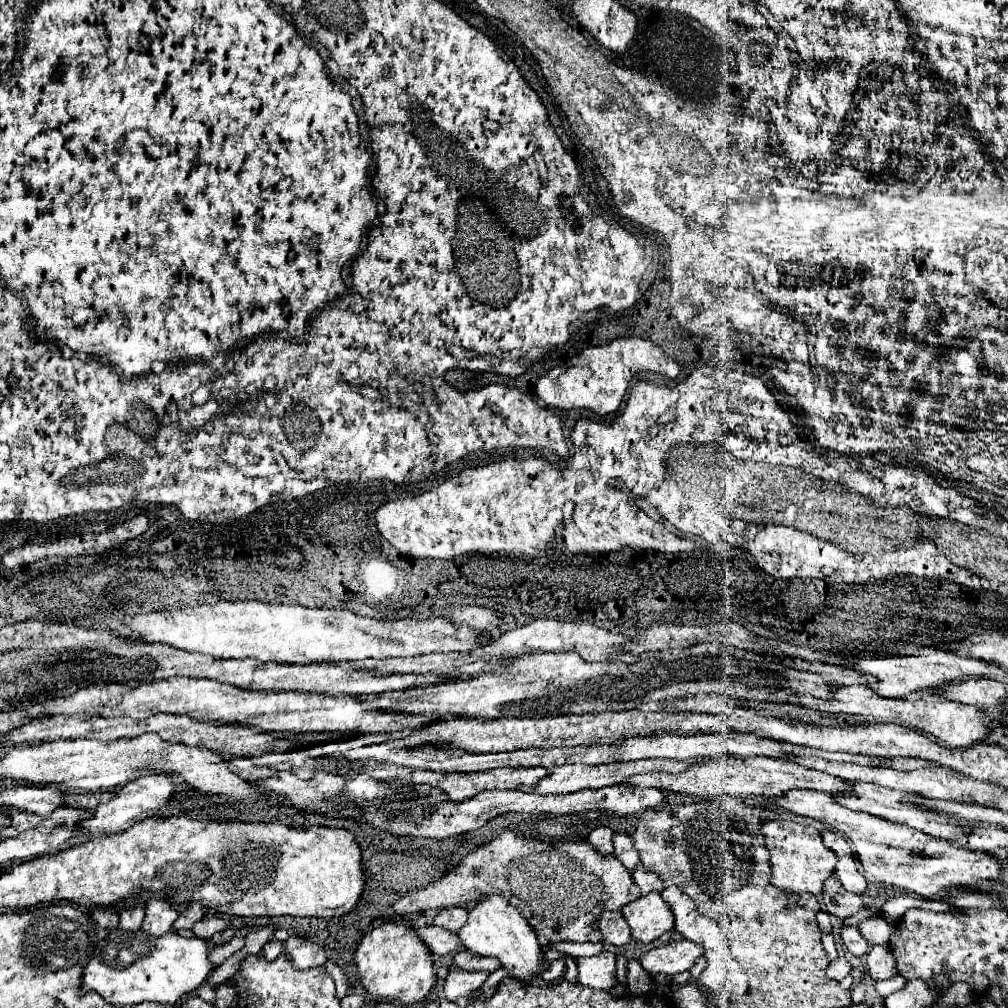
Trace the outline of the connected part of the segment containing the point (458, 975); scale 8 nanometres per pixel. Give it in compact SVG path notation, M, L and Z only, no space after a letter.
M453 967L445 979L443 995L447 1001L457 1001L459 997L465 997L473 989L479 989L485 979L487 979L487 973L481 973L481 971L469 971L467 973L467 971Z

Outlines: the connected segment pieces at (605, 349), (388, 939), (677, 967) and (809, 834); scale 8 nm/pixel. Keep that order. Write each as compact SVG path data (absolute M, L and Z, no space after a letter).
M633 335L617 337L607 345L589 347L581 351L573 367L551 369L547 375L543 375L537 381L535 393L549 407L591 409L597 415L609 415L619 409L631 377L637 373L645 373L645 371L661 373L665 377L675 379L679 375L679 365L669 355L665 355L659 345L655 345L649 339L641 339Z
M395 919L381 921L383 925L373 927L355 949L355 967L363 989L371 997L381 997L391 1003L411 1005L423 999L433 987L433 963L429 959L429 949L419 941L415 931L401 925Z
M669 941L667 945L655 947L639 957L639 963L649 975L675 975L693 967L695 959L703 955L703 949L689 941Z
M767 821L761 827L761 833L765 837L765 847L771 853L771 865L773 865L773 877L771 883L781 889L783 893L791 895L821 895L823 893L823 881L835 873L835 865L839 861L837 853L825 847L821 833L811 831L809 827L803 827L793 821Z

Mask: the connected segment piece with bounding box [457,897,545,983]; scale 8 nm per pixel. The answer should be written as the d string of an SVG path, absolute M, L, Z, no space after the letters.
M489 897L477 903L469 911L469 919L457 935L463 941L463 947L475 957L497 957L501 967L509 971L509 977L529 983L545 973L545 949L539 945L537 933L527 925L521 911L511 907L503 897Z

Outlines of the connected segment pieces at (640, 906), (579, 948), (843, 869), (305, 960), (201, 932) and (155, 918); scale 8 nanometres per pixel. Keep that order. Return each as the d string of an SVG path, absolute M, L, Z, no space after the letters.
M651 891L621 909L629 923L631 937L639 943L651 943L673 929L673 915L657 891Z
M541 941L543 947L547 949L557 949L561 953L569 953L571 957L583 957L583 955L597 955L603 951L603 945L601 943L547 943L547 941Z
M841 859L839 865L837 865L837 877L839 877L841 885L843 885L847 891L851 891L851 893L861 895L861 893L865 893L865 889L867 889L867 881L865 881L865 877L857 871L857 867L855 867L853 861Z
M289 937L283 945L283 955L293 963L293 967L297 969L307 969L307 967L317 967L323 965L327 961L325 951L315 945L309 943L305 939L299 937Z
M205 915L195 927L193 927L193 933L201 939L211 939L215 933L219 931L225 931L231 923L227 919L221 919L221 917L213 917L213 915Z
M151 897L145 909L145 921L143 921L143 931L147 935L165 935L171 925L177 919L177 911L173 909L173 905L169 905L167 899L163 897Z

